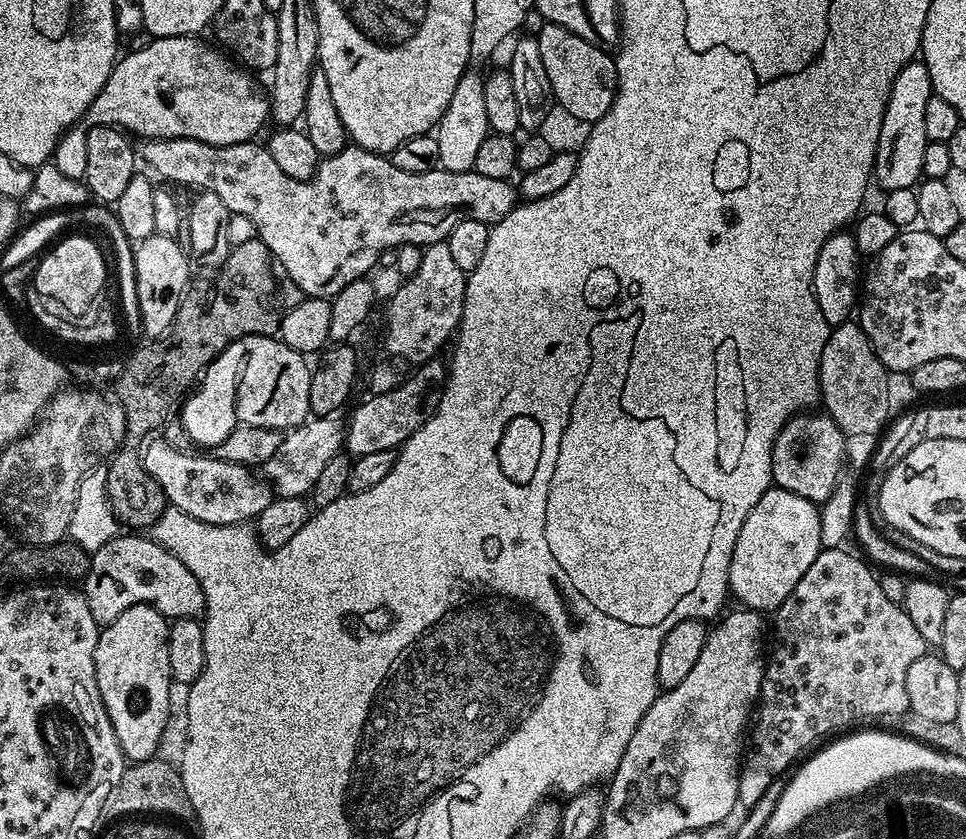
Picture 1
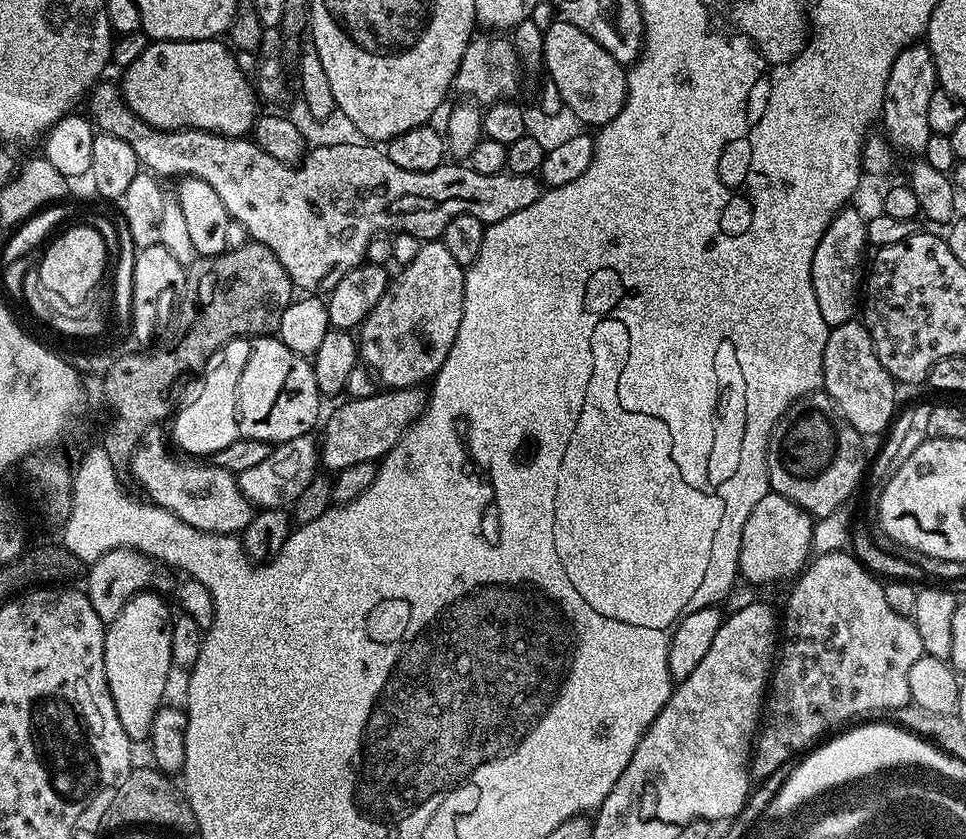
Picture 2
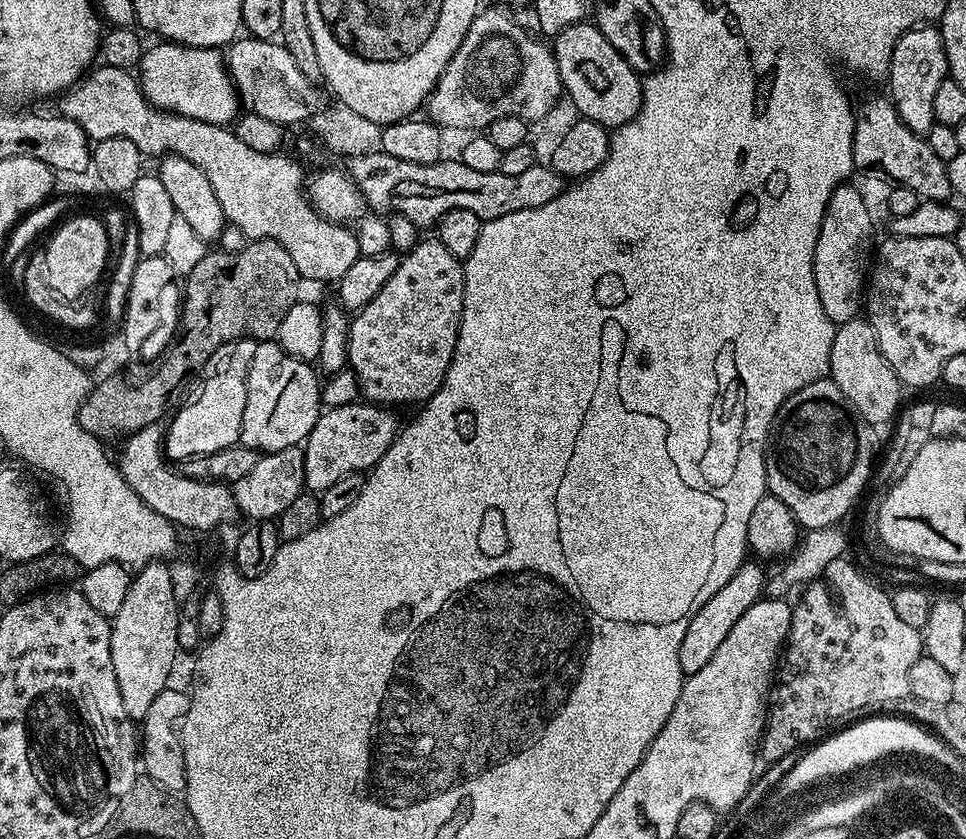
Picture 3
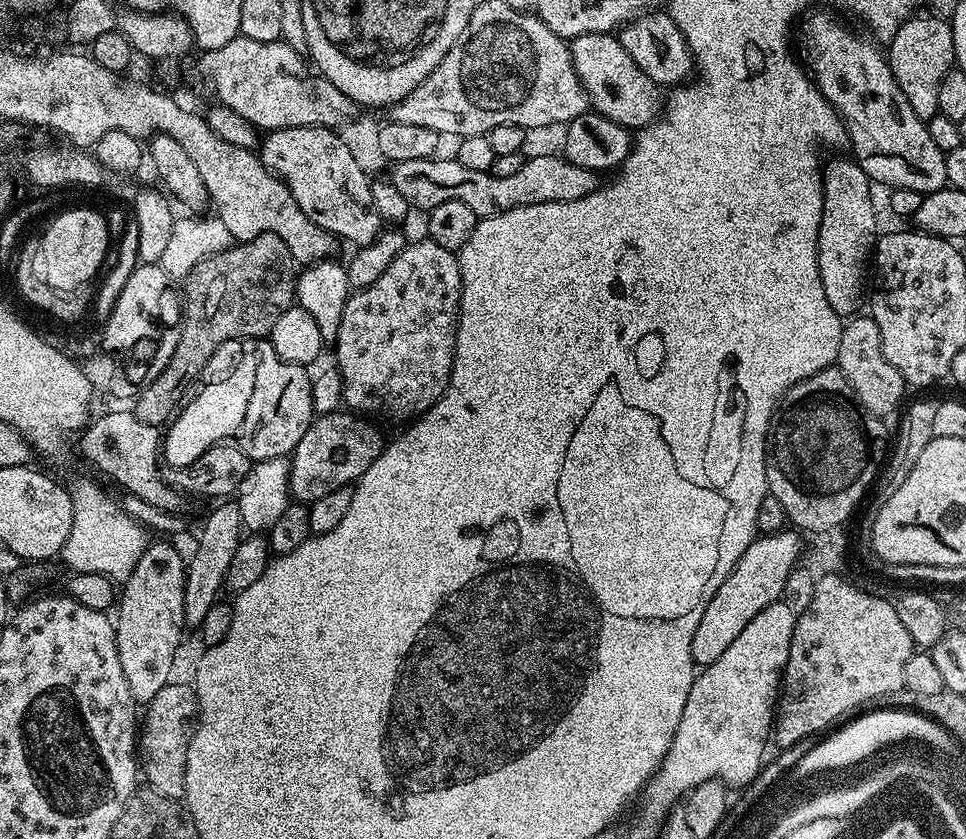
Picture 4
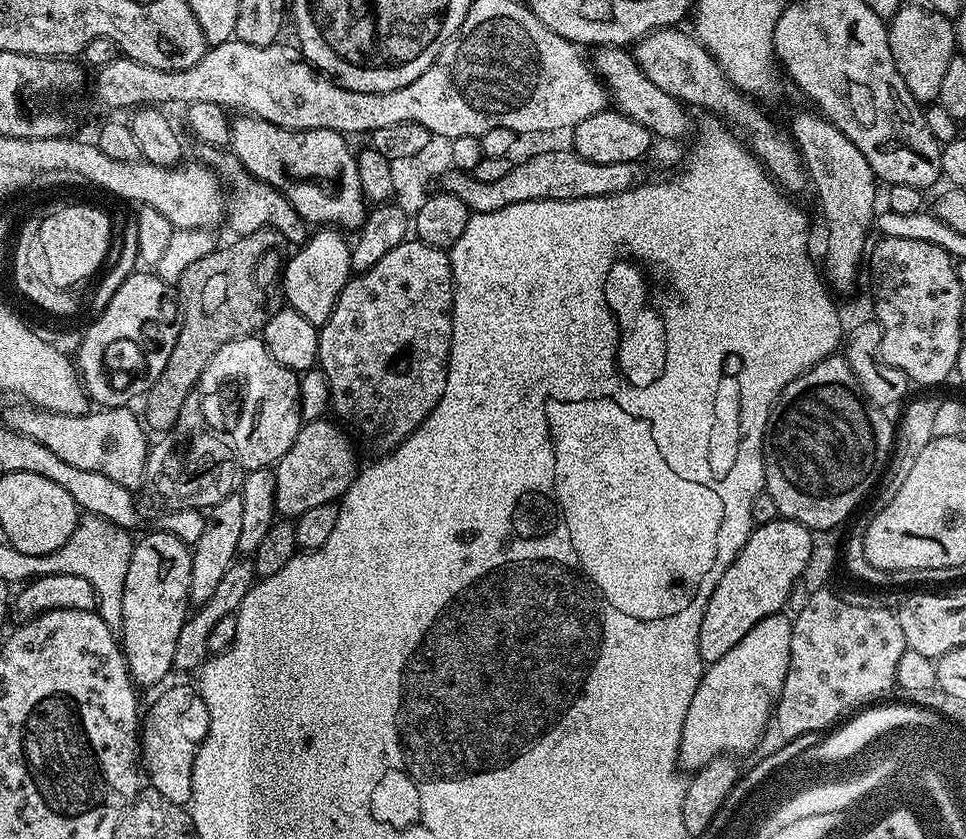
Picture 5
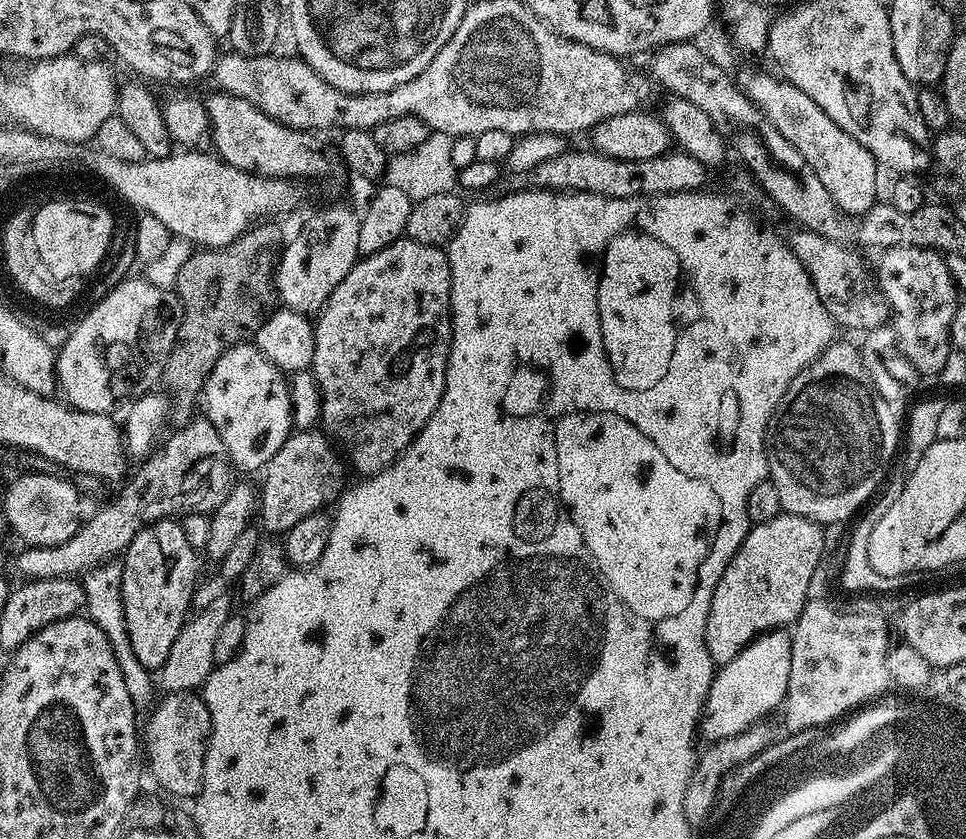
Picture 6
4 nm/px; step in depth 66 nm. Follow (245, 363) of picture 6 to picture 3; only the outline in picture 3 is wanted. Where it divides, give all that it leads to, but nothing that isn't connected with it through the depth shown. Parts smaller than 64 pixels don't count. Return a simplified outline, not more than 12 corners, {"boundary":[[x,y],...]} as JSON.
{"boundary":[[266,340],[250,362],[240,443],[303,445],[322,411],[307,360]]}

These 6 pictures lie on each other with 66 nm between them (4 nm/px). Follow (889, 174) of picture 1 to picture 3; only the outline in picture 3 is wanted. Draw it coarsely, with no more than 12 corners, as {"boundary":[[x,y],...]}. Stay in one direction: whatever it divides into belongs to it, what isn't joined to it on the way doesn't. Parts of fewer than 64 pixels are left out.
{"boundary":[[939,27],[898,38],[886,92],[911,132],[927,134],[949,79]]}

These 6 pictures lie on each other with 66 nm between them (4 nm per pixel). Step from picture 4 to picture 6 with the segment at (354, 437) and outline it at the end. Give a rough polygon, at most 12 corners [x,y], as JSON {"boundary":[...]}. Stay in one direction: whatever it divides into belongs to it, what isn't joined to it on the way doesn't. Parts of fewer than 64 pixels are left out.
{"boundary":[[293,431],[262,469],[259,527],[283,534],[346,487],[323,431]]}

